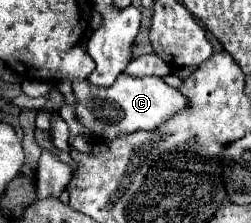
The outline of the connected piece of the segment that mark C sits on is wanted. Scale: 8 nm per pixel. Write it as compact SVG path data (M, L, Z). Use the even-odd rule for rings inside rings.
M121 74L113 86L101 88L89 80L71 82L75 96L75 116L77 120L101 138L117 138L119 134L133 134L137 130L153 130L165 118L171 118L177 110L183 110L185 96L179 90L167 86L159 76L133 78Z

